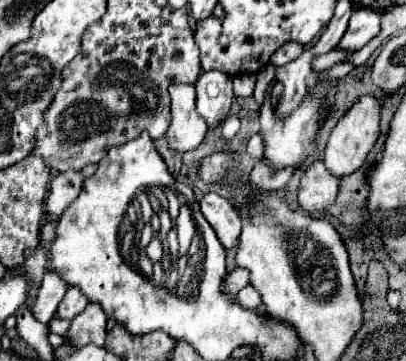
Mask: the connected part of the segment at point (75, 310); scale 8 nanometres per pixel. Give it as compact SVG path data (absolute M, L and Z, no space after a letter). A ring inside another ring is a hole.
M68 288L66 296L62 298L62 302L58 306L58 318L72 320L76 314L80 314L84 310L86 304L88 304L88 298L84 298L84 294L80 294L80 290Z

